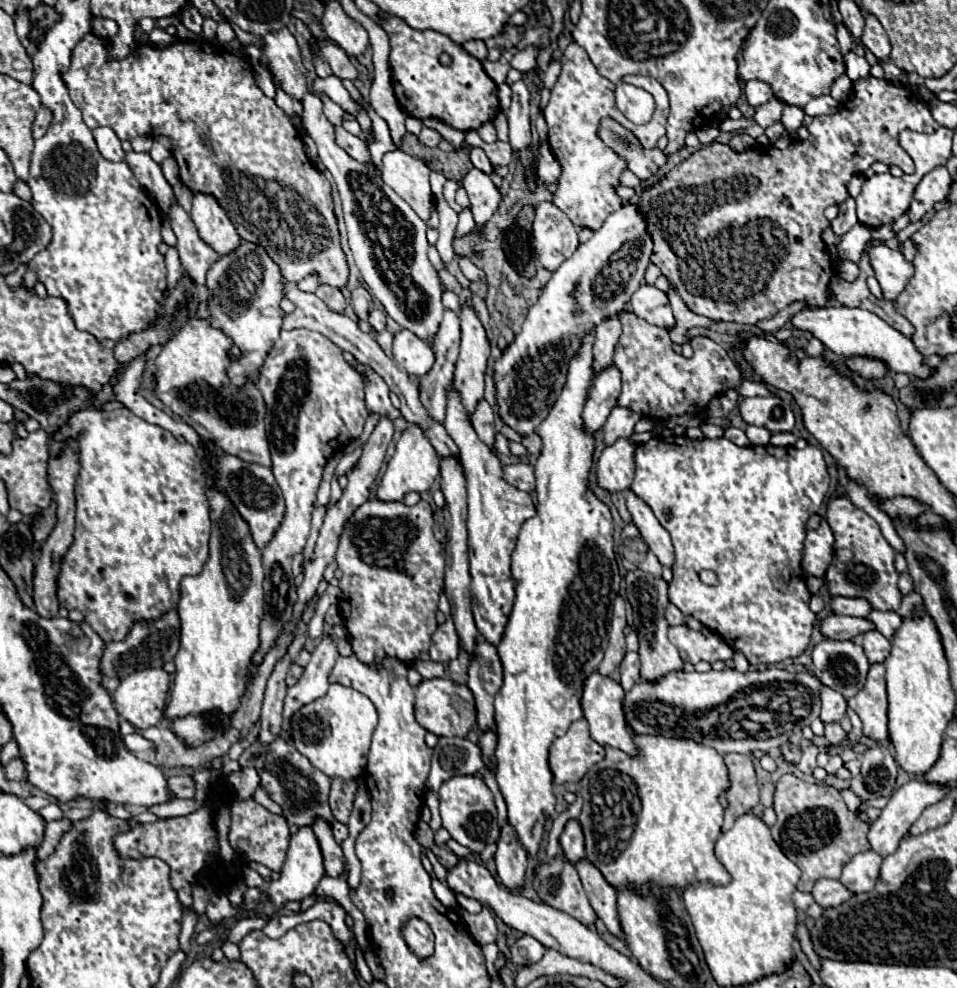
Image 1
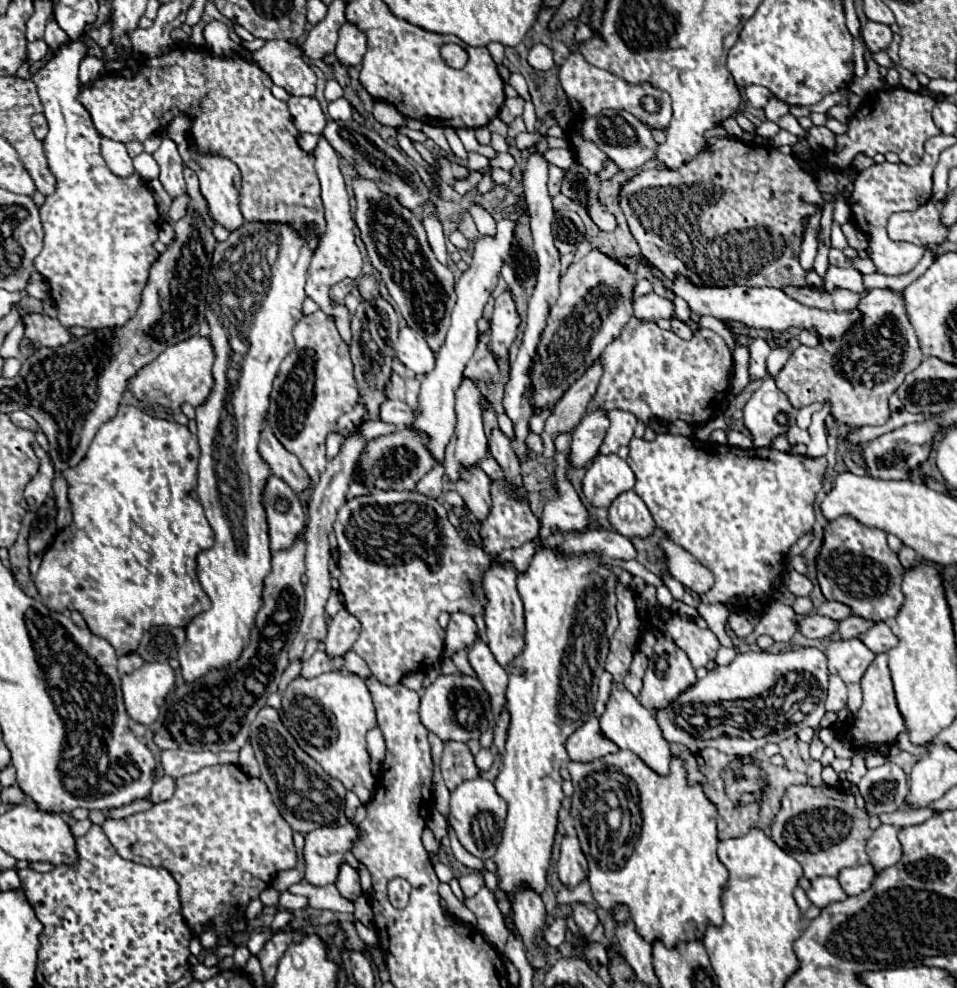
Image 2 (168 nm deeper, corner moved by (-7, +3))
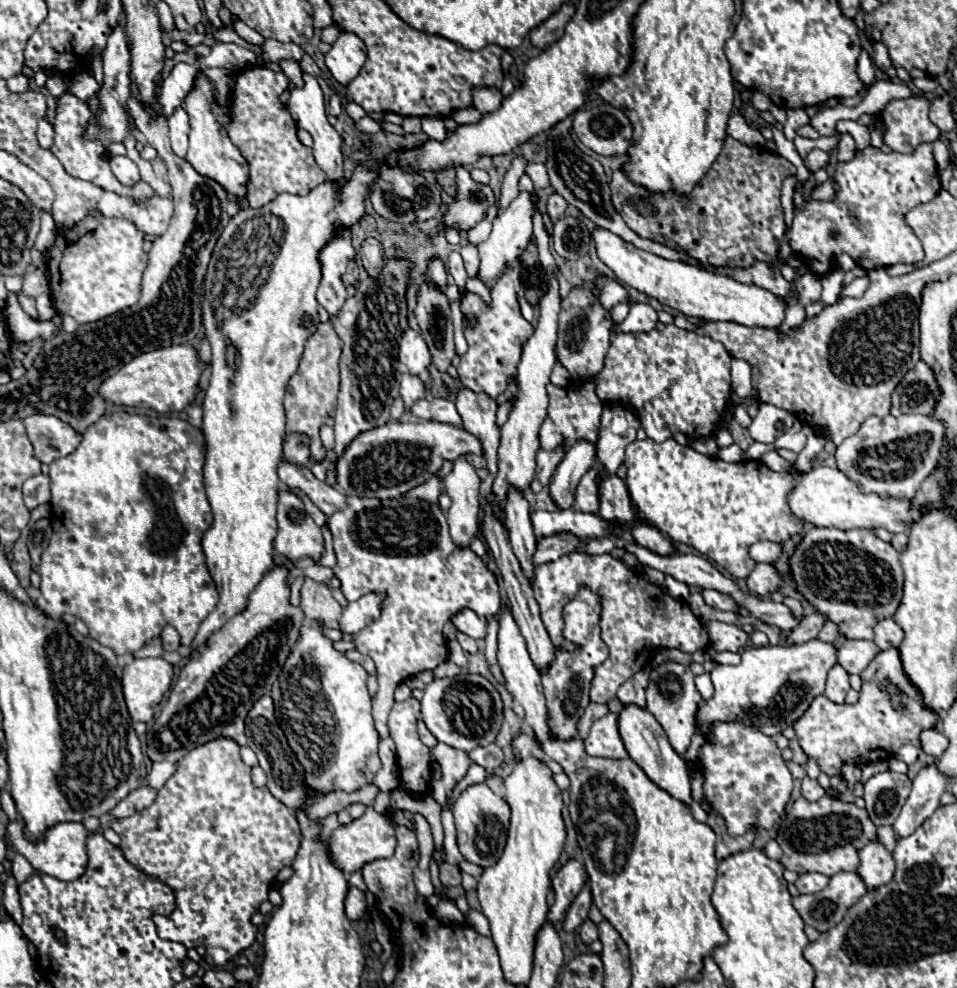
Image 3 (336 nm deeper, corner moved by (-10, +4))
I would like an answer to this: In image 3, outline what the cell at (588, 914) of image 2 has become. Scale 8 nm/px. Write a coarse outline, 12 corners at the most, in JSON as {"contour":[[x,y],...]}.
{"contour":[[586,920],[580,926],[580,938],[586,946],[598,940],[598,928]]}

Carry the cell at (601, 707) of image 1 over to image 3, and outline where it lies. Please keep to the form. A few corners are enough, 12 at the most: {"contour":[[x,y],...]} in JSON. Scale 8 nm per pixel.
{"contour":[[648,710],[618,716],[630,758],[690,806],[688,766]]}

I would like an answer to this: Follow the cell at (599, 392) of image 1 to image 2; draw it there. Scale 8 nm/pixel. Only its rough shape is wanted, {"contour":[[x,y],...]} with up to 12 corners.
{"contour":[[591,407],[573,431],[571,465],[595,459],[609,429],[607,411]]}

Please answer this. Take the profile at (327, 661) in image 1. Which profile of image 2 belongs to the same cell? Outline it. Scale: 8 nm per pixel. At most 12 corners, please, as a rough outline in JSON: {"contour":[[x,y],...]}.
{"contour":[[341,609],[329,623],[325,653],[341,657],[357,639],[359,621]]}

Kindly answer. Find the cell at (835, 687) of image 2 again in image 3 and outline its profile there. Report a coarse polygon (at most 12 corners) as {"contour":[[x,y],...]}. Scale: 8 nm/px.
{"contour":[[840,664],[828,672],[826,694],[842,704],[850,690],[848,672]]}

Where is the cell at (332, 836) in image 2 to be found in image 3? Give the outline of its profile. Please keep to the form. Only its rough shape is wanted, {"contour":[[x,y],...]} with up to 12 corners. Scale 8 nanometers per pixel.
{"contour":[[372,806],[328,838],[332,862],[350,876],[390,858],[396,832]]}

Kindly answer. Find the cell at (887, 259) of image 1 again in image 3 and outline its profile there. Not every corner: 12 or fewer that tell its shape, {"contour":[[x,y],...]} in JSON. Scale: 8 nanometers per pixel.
{"contour":[[932,144],[836,164],[832,200],[794,190],[782,238],[812,274],[848,254],[912,264],[904,214],[940,192]]}

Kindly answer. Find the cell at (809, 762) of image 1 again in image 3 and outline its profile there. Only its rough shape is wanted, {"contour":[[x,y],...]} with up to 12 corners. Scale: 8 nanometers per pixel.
{"contour":[[812,778],[802,780],[802,796],[814,802],[826,792]]}

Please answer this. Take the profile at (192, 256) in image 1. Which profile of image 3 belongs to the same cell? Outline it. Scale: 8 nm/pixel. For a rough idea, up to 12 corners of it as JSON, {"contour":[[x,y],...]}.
{"contour":[[178,106],[168,118],[176,156],[186,156],[188,114]]}

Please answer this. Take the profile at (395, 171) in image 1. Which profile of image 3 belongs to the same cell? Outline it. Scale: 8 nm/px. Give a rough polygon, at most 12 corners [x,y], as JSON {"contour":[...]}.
{"contour":[[440,258],[430,264],[430,284],[446,290],[446,268]]}

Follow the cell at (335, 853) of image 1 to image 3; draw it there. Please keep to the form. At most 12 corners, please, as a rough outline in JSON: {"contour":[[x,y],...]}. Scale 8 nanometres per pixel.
{"contour":[[350,886],[346,916],[362,920],[366,912],[364,892]]}

